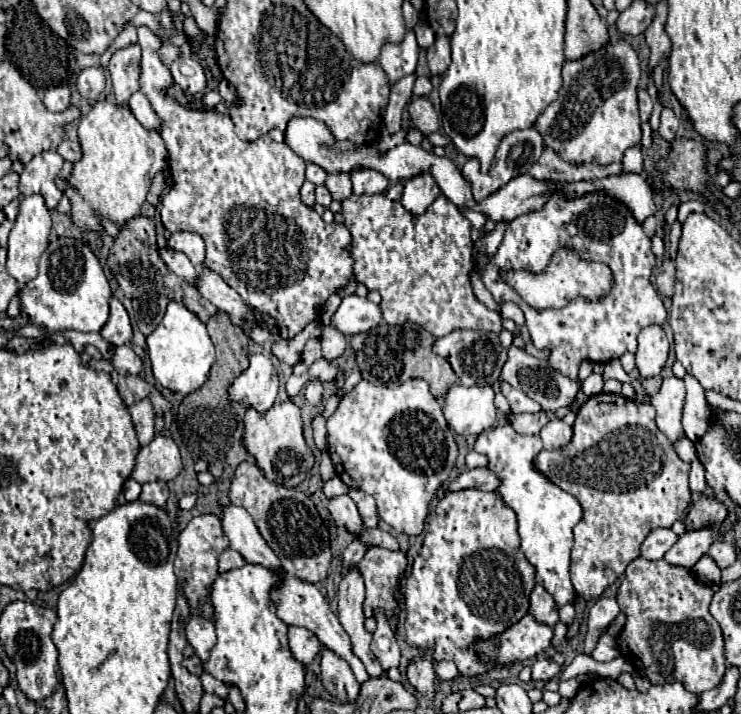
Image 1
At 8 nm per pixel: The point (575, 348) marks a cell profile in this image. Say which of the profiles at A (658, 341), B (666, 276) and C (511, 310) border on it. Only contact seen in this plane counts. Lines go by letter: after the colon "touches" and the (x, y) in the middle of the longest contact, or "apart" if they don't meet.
A: touches (639, 333)
B: touches (658, 292)
C: touches (521, 312)

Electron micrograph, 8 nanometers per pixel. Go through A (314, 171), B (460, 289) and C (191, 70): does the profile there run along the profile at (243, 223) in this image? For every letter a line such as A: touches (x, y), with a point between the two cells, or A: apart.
A: touches (304, 171)
B: touches (350, 248)
C: touches (171, 75)

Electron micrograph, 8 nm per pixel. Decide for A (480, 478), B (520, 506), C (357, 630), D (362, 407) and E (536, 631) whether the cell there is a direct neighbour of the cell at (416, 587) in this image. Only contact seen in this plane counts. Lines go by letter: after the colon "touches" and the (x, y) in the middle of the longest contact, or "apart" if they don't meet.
A: touches (470, 488)
B: touches (518, 534)
C: apart
D: touches (430, 511)
E: touches (490, 638)

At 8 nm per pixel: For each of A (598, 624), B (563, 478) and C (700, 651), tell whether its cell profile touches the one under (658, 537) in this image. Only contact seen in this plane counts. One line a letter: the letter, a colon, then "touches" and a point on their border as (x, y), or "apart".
A: apart
B: touches (647, 535)
C: touches (651, 559)

